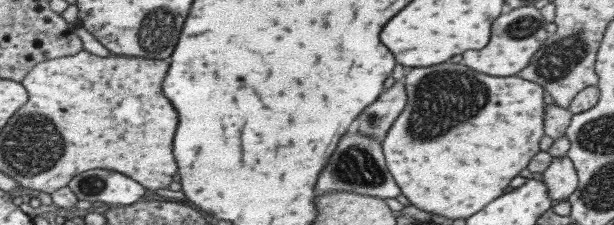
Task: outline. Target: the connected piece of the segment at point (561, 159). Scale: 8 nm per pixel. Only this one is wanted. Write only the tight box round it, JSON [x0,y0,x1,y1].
[541,156,578,200]

